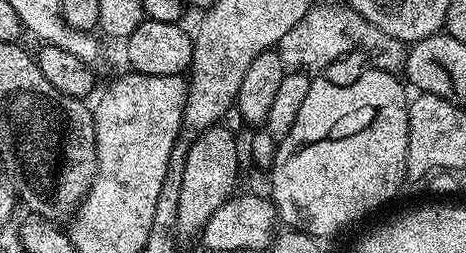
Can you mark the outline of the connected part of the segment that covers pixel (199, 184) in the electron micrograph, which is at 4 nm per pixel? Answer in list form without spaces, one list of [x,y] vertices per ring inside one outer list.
[[[216,125],[209,128],[205,134],[199,136],[191,144],[187,160],[185,161],[185,177],[181,189],[181,201],[179,202],[179,231],[202,232],[203,226],[225,205],[227,199],[236,194],[235,182],[239,179],[241,168],[239,166],[239,154],[237,153],[236,132],[231,132],[224,125]]]

